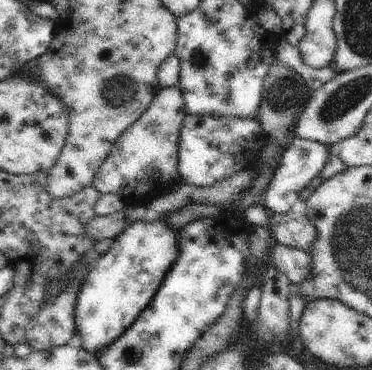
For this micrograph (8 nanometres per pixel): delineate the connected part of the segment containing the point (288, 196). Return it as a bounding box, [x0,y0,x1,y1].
[262,137,328,215]

